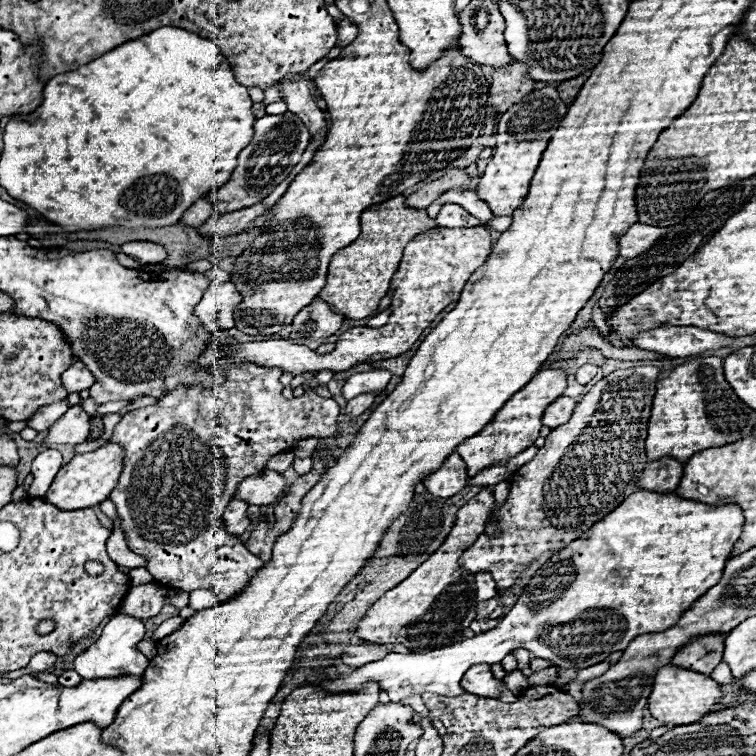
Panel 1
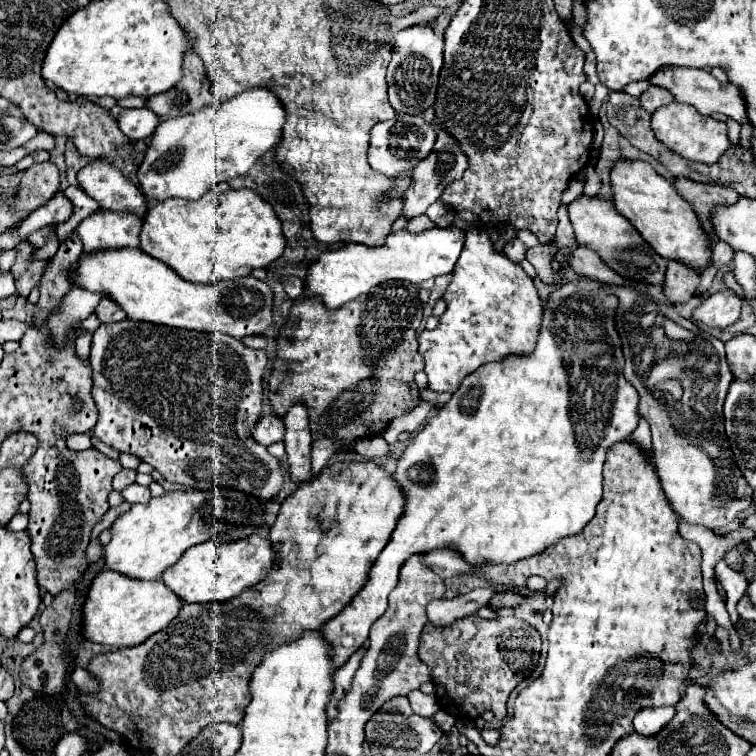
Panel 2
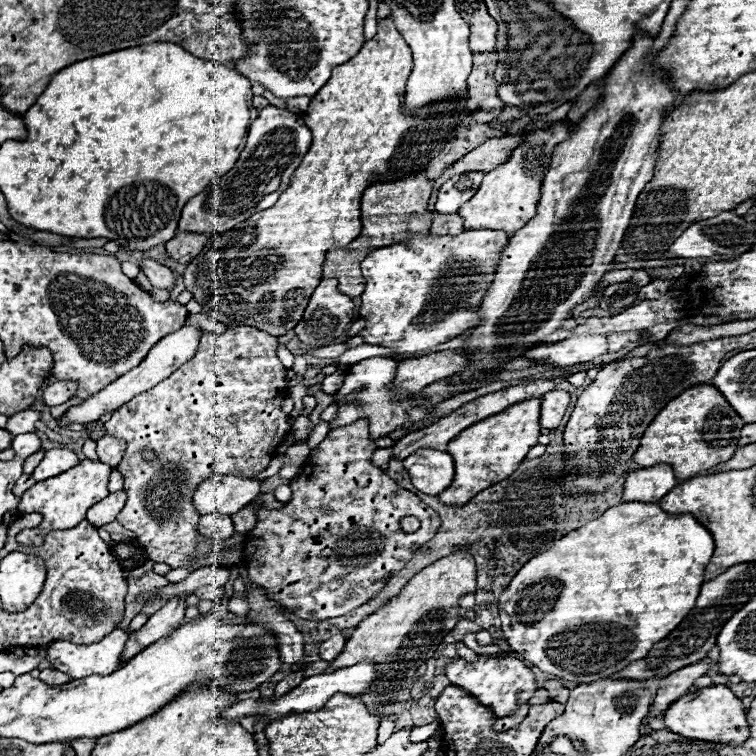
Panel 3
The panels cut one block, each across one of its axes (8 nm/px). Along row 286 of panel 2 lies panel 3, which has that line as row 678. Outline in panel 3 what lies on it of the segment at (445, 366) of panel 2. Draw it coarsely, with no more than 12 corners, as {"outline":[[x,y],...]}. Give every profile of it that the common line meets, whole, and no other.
{"outline":[[456,658],[454,686],[512,716],[538,690],[520,658]]}

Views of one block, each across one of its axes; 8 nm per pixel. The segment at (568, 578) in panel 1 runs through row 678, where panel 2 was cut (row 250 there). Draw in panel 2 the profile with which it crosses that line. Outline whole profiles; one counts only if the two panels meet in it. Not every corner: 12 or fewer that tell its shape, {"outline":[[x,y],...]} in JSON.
{"outline":[[456,224],[346,244],[310,264],[302,298],[326,310],[386,280],[452,274]]}

